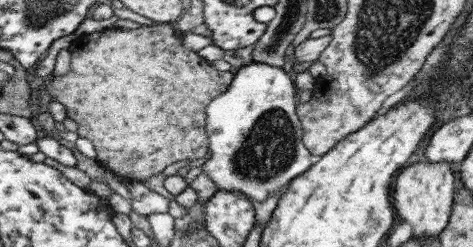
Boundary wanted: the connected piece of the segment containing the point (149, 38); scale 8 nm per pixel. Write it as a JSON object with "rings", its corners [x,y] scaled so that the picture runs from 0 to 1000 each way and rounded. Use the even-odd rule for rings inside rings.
{"rings":[[[364,93],[332,97],[315,109],[298,105],[285,121],[260,121],[233,113],[192,142],[167,142],[142,190],[146,211],[146,287],[131,312],[104,308],[89,340],[95,377],[110,405],[121,405],[140,449],[140,474],[154,482],[163,498],[161,543],[167,555],[180,555],[197,583],[203,640],[201,648],[235,700],[264,729],[294,729],[302,737],[317,713],[342,700],[355,668],[374,652],[404,648],[416,652],[436,619],[440,599],[440,555],[436,551],[436,466],[433,437],[459,389],[480,364],[490,300],[484,287],[455,287],[433,239],[419,231],[412,211],[395,206],[378,178],[378,146],[372,142],[370,105]]]}

